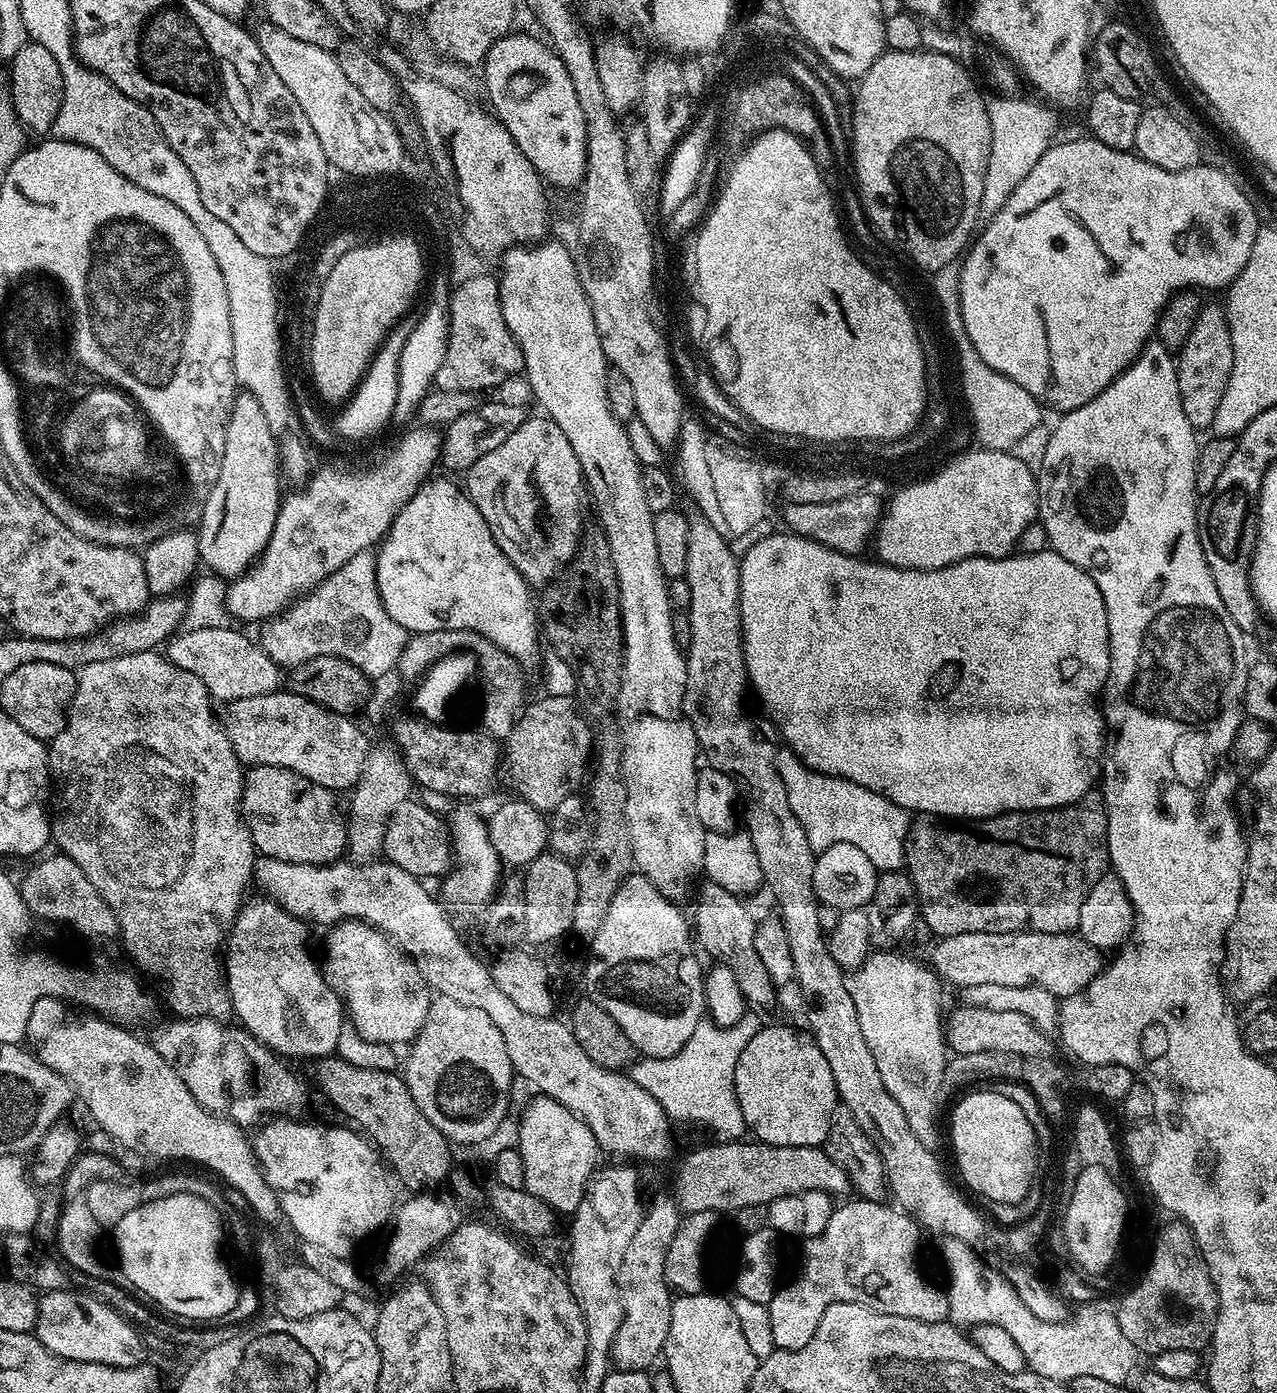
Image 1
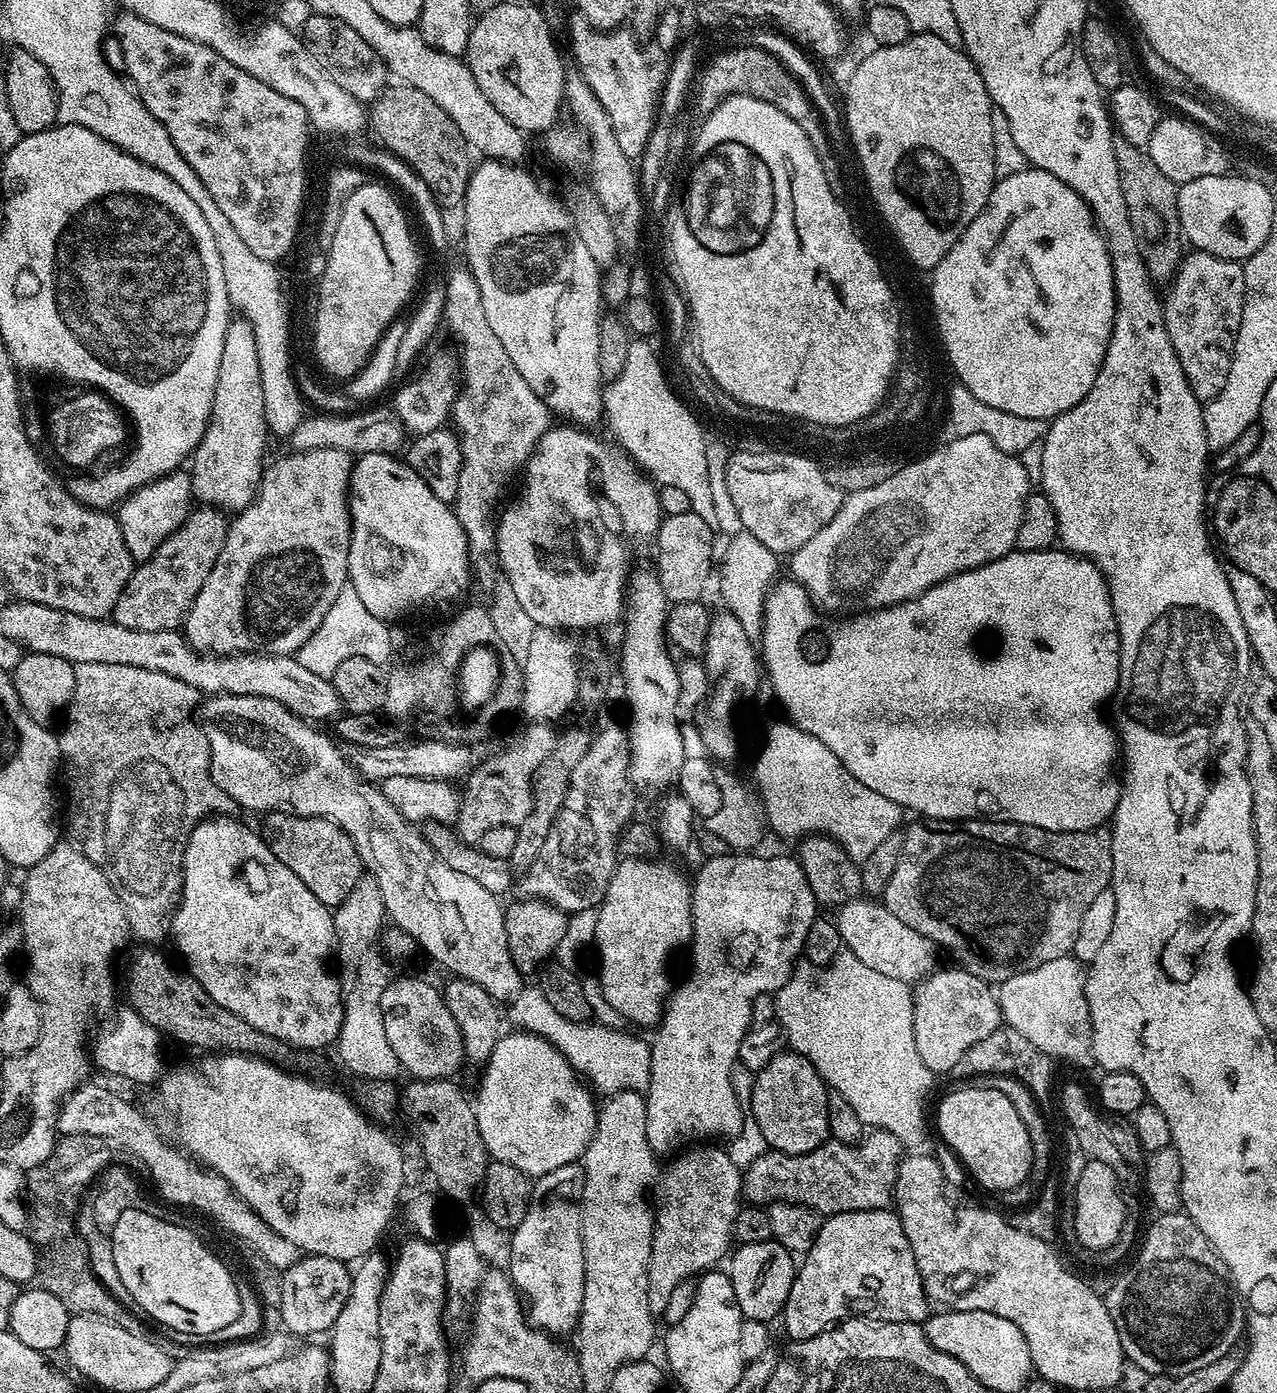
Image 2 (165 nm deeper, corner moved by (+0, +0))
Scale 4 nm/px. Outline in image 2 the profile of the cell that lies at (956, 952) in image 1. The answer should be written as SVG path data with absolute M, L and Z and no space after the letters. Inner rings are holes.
M861 898L841 904L834 923L843 947L852 952L858 962L870 966L870 970L878 970L878 974L886 974L886 978L898 978L911 985L923 980L937 967L937 945L930 938L918 934L918 930L910 930L906 922L890 914L890 910L875 899Z

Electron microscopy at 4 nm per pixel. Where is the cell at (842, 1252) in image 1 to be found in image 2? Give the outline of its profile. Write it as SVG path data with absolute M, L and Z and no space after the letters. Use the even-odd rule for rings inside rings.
M888 1208L854 1210L827 1217L817 1227L814 1242L810 1250L803 1253L802 1263L797 1267L790 1294L784 1303L782 1321L788 1331L787 1339L795 1342L814 1338L840 1321L853 1318L923 1325L930 1315L928 1303L930 1297L924 1291L924 1283L914 1262L914 1250L910 1250L900 1217Z

